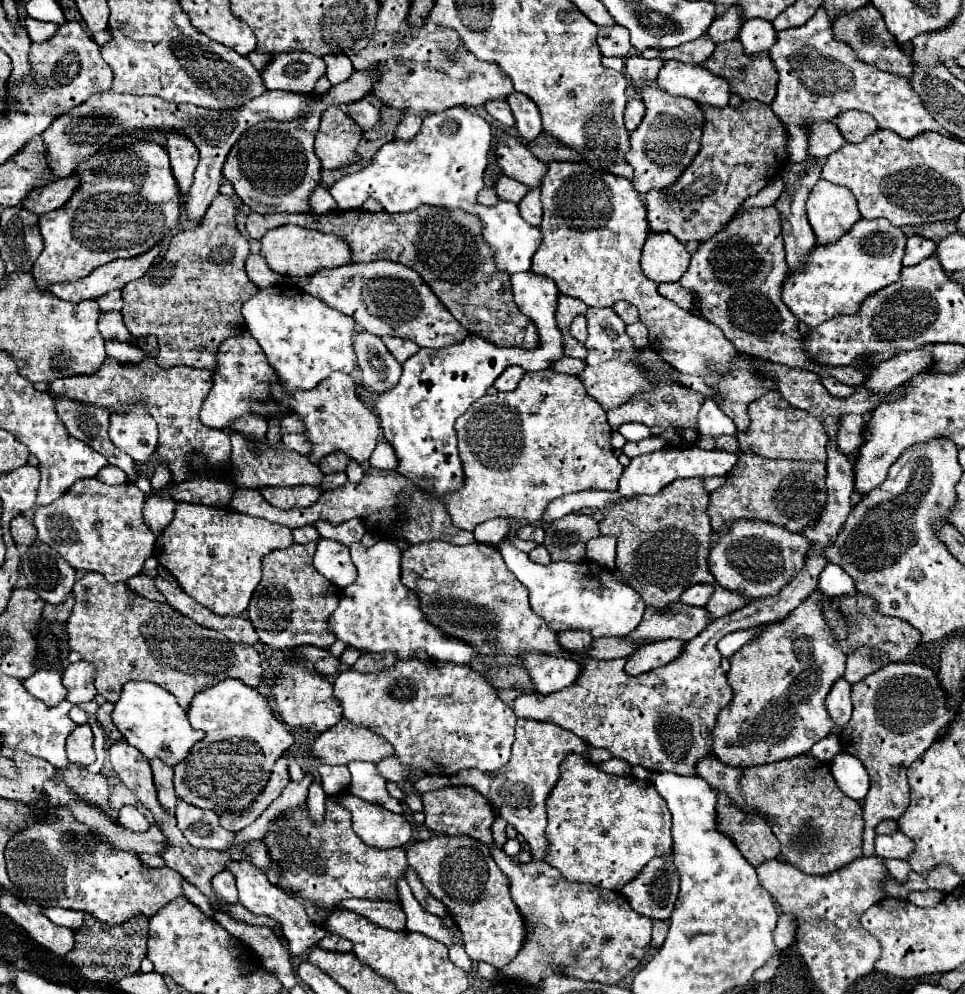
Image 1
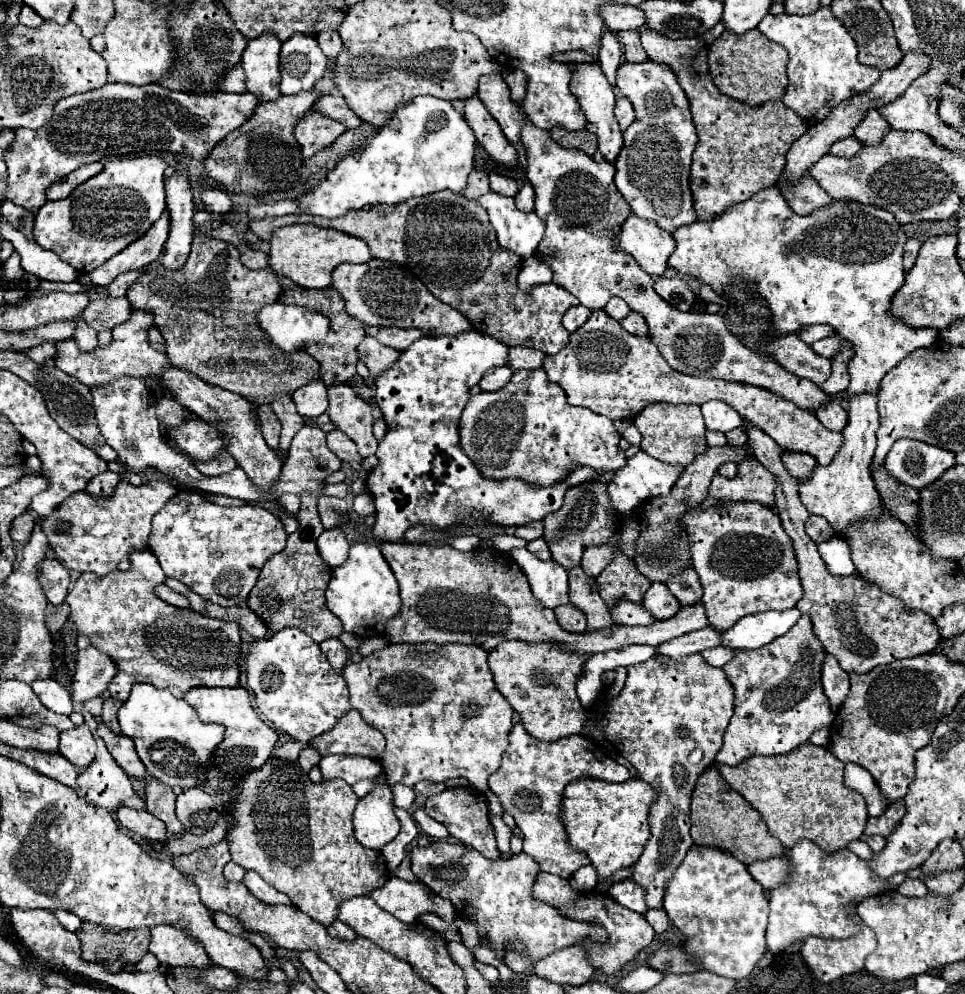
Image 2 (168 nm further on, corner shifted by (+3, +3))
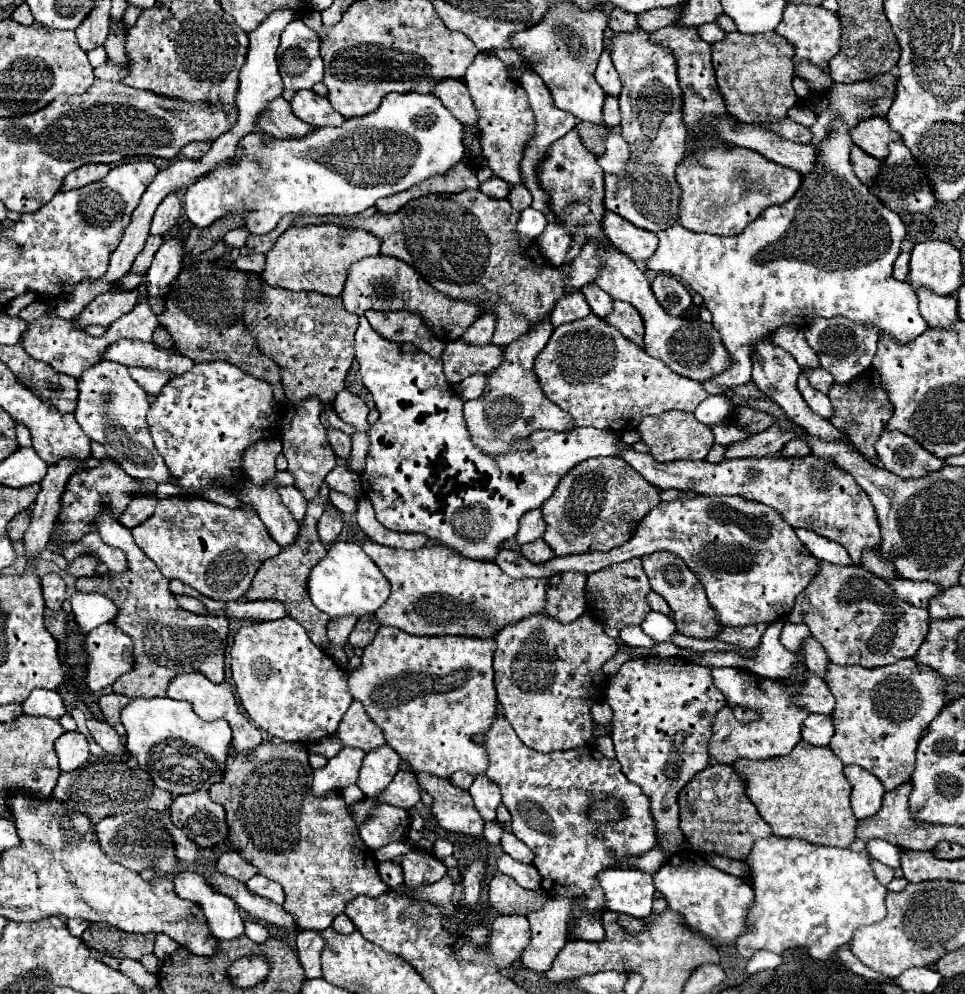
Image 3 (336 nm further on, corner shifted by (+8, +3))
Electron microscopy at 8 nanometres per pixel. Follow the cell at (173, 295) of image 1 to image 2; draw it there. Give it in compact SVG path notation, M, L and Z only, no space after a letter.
M197 232L193 236L191 254L181 268L167 270L161 264L151 264L147 272L143 272L135 280L135 284L131 284L125 298L129 300L133 310L143 310L153 316L153 326L165 338L167 344L165 354L175 368L185 368L187 372L199 376L201 380L207 380L209 384L221 386L239 396L245 396L255 404L271 404L273 412L283 424L281 448L287 450L293 436L303 428L303 418L297 414L291 396L297 388L319 378L319 364L307 352L295 352L295 356L285 358L279 356L279 352L267 344L267 336L263 336L255 320L255 312L259 310L261 304L277 300L279 294L281 286L269 266L261 270L245 268L239 260L237 246Z

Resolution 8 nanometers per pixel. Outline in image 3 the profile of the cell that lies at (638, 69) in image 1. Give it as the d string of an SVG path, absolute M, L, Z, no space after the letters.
M612 8L608 26L612 28L614 34L618 34L618 32L634 32L634 28L636 28L636 16L624 12L622 8Z

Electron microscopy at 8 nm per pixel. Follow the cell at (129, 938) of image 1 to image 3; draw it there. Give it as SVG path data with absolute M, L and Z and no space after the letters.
M90 924L82 940L96 952L114 956L114 958L132 958L140 960L144 954L152 954L156 934L130 934L108 924Z

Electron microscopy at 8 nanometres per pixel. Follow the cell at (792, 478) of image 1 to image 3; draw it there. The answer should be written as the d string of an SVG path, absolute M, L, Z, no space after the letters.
M794 438L794 440L790 440L790 442L786 442L784 444L784 448L782 448L782 456L806 456L806 454L810 454L812 450L810 450L810 446L808 446L808 442L806 440L802 440L802 438Z

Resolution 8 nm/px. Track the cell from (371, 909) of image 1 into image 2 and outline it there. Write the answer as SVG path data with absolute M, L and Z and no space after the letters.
M397 876L389 878L389 882L383 888L377 888L367 896L373 898L385 912L407 924L417 920L417 916L421 916L423 912L445 916L445 920L455 918L455 908L449 900L443 900L437 894L431 896L423 884L411 884Z

